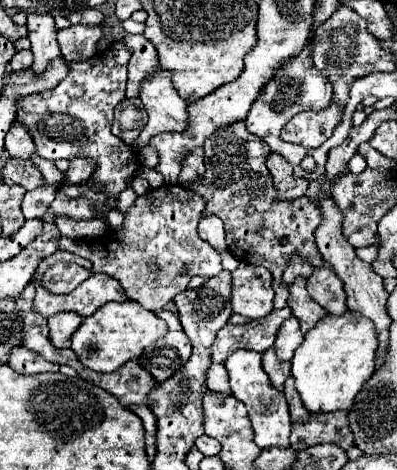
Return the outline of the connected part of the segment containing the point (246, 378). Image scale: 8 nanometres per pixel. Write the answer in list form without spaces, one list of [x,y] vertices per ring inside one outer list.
[[[246,349],[234,351],[226,359],[226,369],[230,375],[230,387],[232,393],[238,401],[242,401],[248,409],[248,417],[252,421],[254,429],[254,441],[264,449],[264,447],[288,447],[288,437],[290,437],[290,413],[288,413],[288,403],[282,391],[274,389],[268,381],[266,371],[262,369],[262,355]]]

